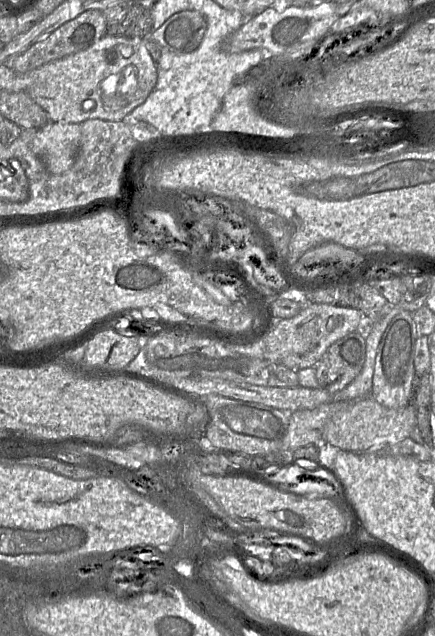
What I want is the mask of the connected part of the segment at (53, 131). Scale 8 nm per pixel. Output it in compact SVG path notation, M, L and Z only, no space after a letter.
M49 121L46 125L35 131L31 141L31 150L41 158L51 174L60 175L70 170L74 165L80 140L80 124Z

